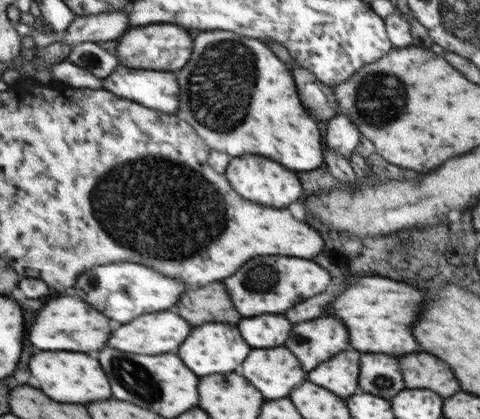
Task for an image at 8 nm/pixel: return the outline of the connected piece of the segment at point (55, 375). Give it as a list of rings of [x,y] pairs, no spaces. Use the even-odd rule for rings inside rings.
[[[40,351],[30,359],[30,373],[38,381],[38,387],[50,395],[50,399],[58,399],[60,403],[90,403],[110,399],[110,381],[104,375],[100,363],[84,353],[72,351]]]

